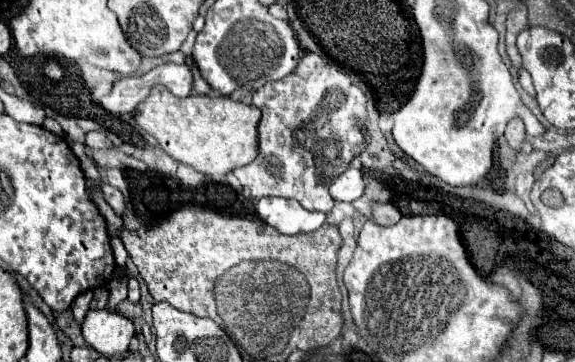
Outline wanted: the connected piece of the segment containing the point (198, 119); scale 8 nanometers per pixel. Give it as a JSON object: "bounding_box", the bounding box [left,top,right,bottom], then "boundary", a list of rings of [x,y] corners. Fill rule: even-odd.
{"bounding_box":[135,85,261,175],"boundary":[[[157,85],[137,107],[135,117],[139,127],[151,133],[175,161],[191,165],[203,175],[229,173],[251,163],[259,153],[257,123],[261,119],[261,109],[233,101],[229,97],[189,95],[179,99],[163,85]]]}

